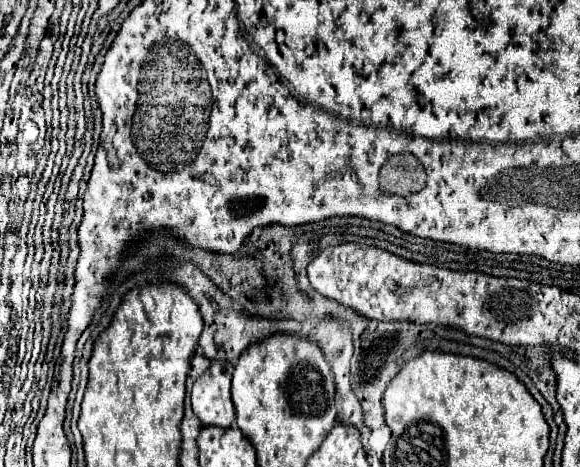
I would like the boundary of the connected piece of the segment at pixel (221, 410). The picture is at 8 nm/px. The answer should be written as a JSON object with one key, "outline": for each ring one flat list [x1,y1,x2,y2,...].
{"outline":[[214,360,192,386,192,410,204,426,228,428,234,422,230,380,234,366,228,360]]}

